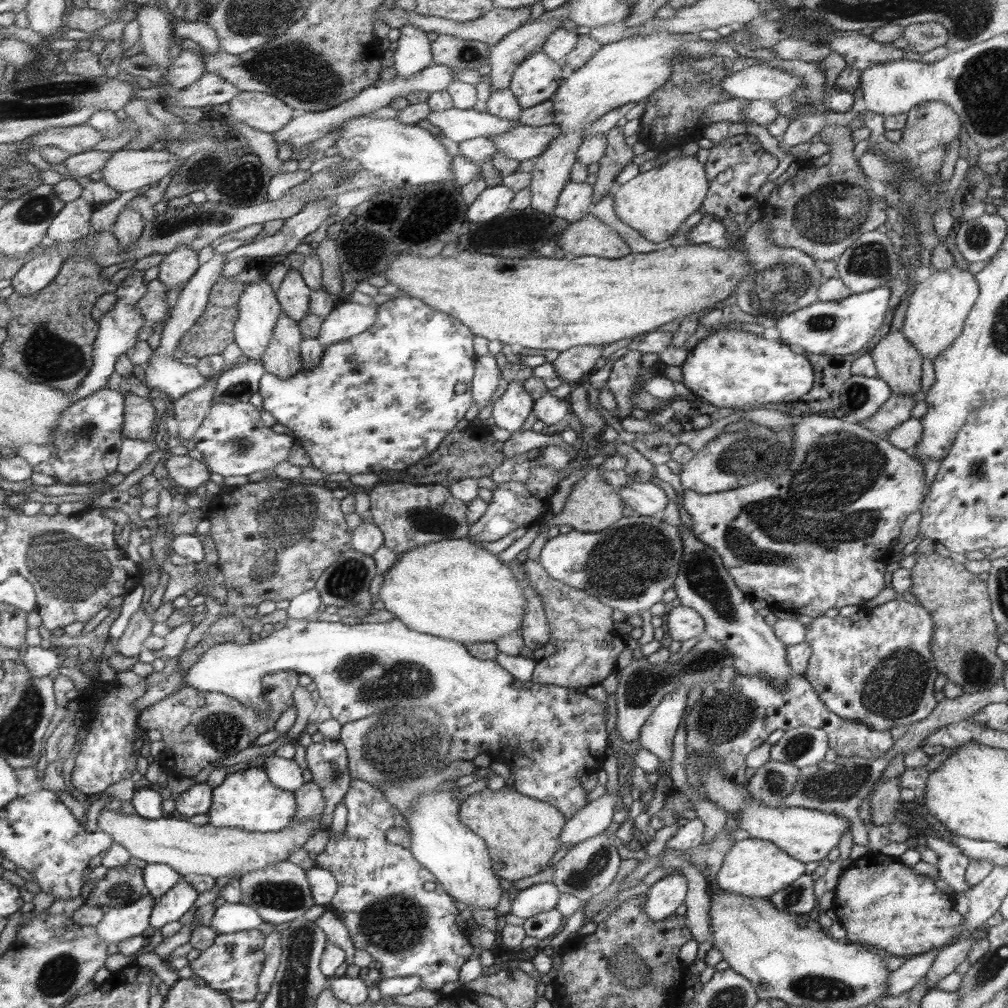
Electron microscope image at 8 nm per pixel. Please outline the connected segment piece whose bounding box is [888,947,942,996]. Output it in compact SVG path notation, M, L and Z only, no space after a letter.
M942 947L936 948L928 953L907 957L906 962L904 962L904 964L902 964L902 966L895 971L892 971L891 978L888 979L888 984L891 985L891 988L889 988L889 995L900 996L901 994L904 994L904 992L908 992L910 988L914 988L914 986L916 986L916 984L918 984L918 982L920 982L920 980L926 976L928 969L932 967L934 957L936 957L940 951L942 951Z

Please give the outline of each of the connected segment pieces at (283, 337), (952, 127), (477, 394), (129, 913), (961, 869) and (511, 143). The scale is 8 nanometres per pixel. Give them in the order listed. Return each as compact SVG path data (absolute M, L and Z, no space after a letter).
M281 312L274 325L274 333L262 353L262 366L265 372L286 379L303 370L303 333L299 321Z
M920 103L906 115L908 120L902 130L902 139L920 154L942 144L948 146L960 135L962 120L948 103Z
M493 355L480 356L476 366L474 398L478 410L481 410L490 404L492 394L503 382L500 376L500 368L498 368L496 358Z
M148 894L134 904L111 908L95 926L99 930L99 936L108 944L111 942L118 944L134 936L148 935L151 927L151 912L155 904L155 898Z
M926 838L926 844L938 854L939 877L954 891L961 893L972 888L966 882L965 872L969 865L969 858L960 848L940 840L940 838Z
M519 124L499 136L488 136L495 150L506 157L524 161L533 160L549 148L550 142L561 134L552 124L547 126L525 126Z

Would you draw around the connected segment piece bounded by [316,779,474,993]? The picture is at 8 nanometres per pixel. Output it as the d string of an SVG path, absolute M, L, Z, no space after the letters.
M352 779L350 788L344 795L344 798L342 798L342 802L344 802L347 807L347 820L344 832L342 832L342 836L340 837L331 833L330 839L324 850L322 850L322 853L316 855L316 866L332 872L340 887L337 890L336 895L333 897L333 900L329 902L331 910L338 914L339 918L344 921L350 934L350 938L353 940L354 947L356 949L366 950L366 952L370 953L374 962L380 962L379 980L382 980L382 978L408 978L409 976L420 976L420 978L422 978L420 989L440 993L444 984L459 980L460 975L458 974L460 972L460 967L466 962L466 960L468 960L468 958L470 958L470 956L472 956L472 952L474 952L474 950L472 950L474 944L470 944L470 942L468 942L469 938L466 938L467 932L460 932L460 928L458 928L458 924L456 924L458 910L456 910L456 906L454 906L454 902L452 902L453 899L450 898L451 894L446 893L437 882L436 877L423 864L420 864L419 860L416 859L416 856L411 852L407 843L403 845L394 845L388 842L386 839L386 830L390 830L393 826L400 826L400 828L406 829L408 828L408 820L403 813L401 813L399 809L388 800L380 788L373 787L370 783L364 780Z

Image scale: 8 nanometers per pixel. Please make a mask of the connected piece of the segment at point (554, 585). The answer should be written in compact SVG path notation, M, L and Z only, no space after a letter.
M528 558L523 563L527 578L540 592L550 630L547 644L558 647L552 656L536 662L531 681L574 689L600 685L606 676L617 670L618 656L627 644L620 634L614 632L611 606L603 604L599 597L592 596L584 589L572 588L556 580L540 564L539 559Z

